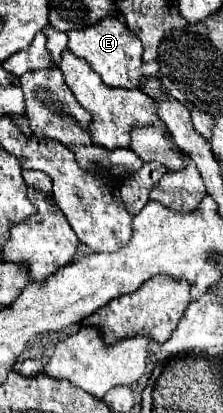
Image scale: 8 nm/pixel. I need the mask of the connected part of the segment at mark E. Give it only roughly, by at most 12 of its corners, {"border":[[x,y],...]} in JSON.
{"border":[[120,16],[68,32],[108,86],[138,88],[142,42]]}

